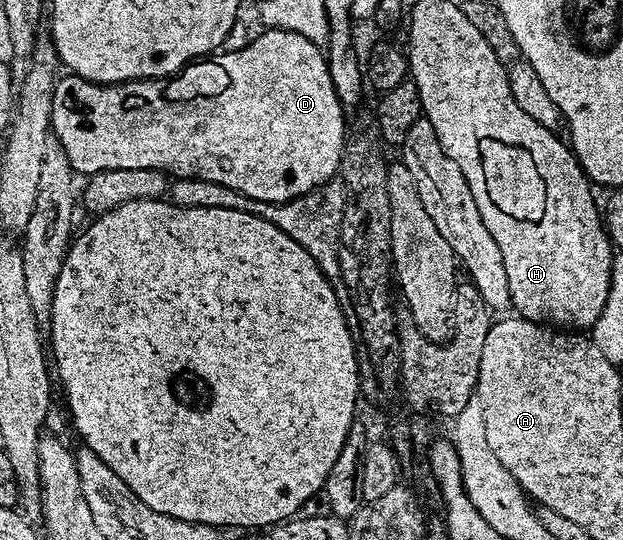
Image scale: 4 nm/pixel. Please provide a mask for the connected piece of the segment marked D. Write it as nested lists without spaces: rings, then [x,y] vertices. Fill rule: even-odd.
[[[266,28],[259,38],[254,38],[239,54],[215,53],[209,60],[195,60],[182,67],[177,74],[162,80],[135,80],[134,90],[126,90],[130,94],[130,122],[134,122],[134,142],[142,138],[142,146],[122,146],[122,150],[106,150],[106,166],[114,169],[158,169],[167,175],[179,178],[193,178],[200,182],[211,182],[229,190],[235,190],[254,202],[281,204],[291,202],[303,194],[317,191],[339,173],[342,150],[348,141],[346,134],[346,118],[341,100],[332,84],[330,64],[325,53],[320,51],[319,43],[306,39],[294,31]]]

